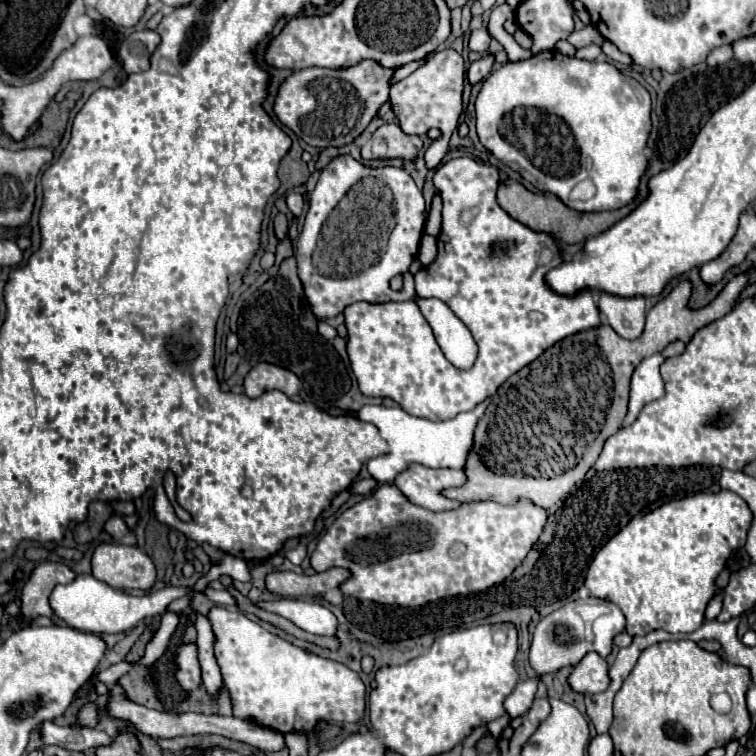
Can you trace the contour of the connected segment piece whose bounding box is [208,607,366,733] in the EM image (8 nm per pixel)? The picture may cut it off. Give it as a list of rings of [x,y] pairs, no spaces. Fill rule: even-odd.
[[[212,607],[208,619],[214,633],[214,657],[230,693],[234,717],[278,733],[306,733],[316,719],[354,723],[364,717],[366,687],[360,677],[342,663],[310,655],[290,641],[262,629],[238,611]]]

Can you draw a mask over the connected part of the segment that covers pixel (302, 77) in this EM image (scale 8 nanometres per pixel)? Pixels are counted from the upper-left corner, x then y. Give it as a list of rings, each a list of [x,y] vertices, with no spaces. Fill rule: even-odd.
[[[362,61],[348,69],[320,69],[308,67],[286,77],[274,99],[274,115],[282,125],[292,129],[302,141],[324,149],[328,145],[342,147],[354,141],[376,115],[378,107],[388,101],[388,79],[392,71],[380,67],[376,61]]]

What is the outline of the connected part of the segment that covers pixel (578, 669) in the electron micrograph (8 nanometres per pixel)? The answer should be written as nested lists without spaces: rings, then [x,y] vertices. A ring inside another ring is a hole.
[[[588,653],[578,665],[574,665],[568,685],[576,693],[600,693],[608,687],[608,665],[596,655]]]

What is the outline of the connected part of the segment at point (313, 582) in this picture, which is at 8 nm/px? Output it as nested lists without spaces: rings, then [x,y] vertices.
[[[342,567],[328,569],[314,575],[296,575],[292,571],[274,571],[268,575],[268,591],[278,597],[322,597],[330,605],[344,601],[340,585],[350,579],[352,573]]]

